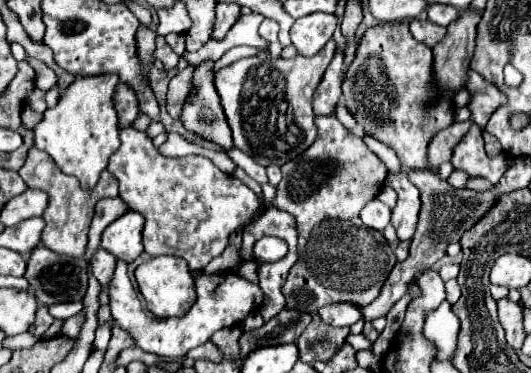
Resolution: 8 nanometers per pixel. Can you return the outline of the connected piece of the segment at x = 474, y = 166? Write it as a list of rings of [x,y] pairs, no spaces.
[[[473,124],[471,130],[465,134],[465,138],[455,146],[451,164],[453,168],[465,170],[469,176],[483,176],[491,184],[497,184],[507,170],[505,154],[493,156],[493,158],[485,154],[481,128],[477,124]]]

